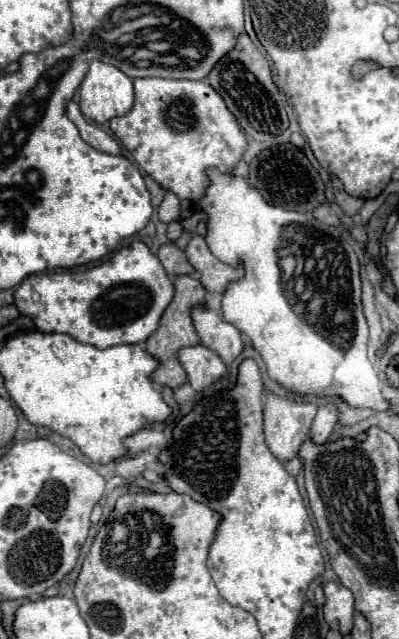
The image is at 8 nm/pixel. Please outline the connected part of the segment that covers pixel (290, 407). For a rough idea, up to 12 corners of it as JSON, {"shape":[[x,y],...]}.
{"shape":[[266,393],[264,433],[284,463],[308,441],[314,403]]}

